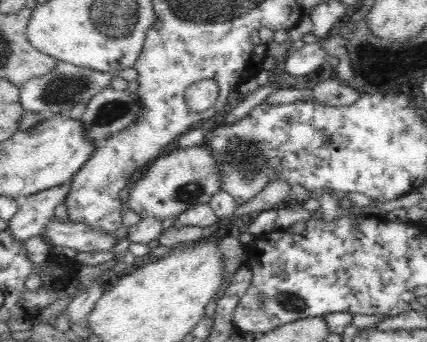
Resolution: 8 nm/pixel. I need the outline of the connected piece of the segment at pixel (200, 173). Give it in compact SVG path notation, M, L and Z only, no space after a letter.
M204 145L176 149L152 160L138 172L129 185L128 209L140 217L155 217L163 221L178 216L195 204L208 203L210 197L221 189L221 175L216 158Z

